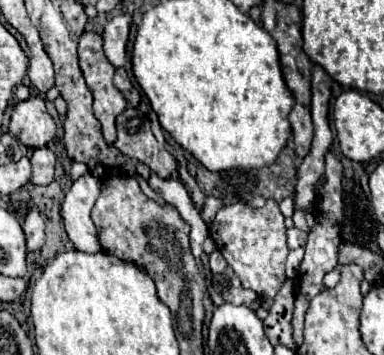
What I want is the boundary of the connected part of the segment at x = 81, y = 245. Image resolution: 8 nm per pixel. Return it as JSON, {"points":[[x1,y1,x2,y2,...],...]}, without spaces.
{"points":[[90,173,82,175,62,201,62,219,66,225,66,233,74,247,82,253,98,253,100,243,96,235,96,227,90,219,90,211,94,201,100,195,100,181]]}

